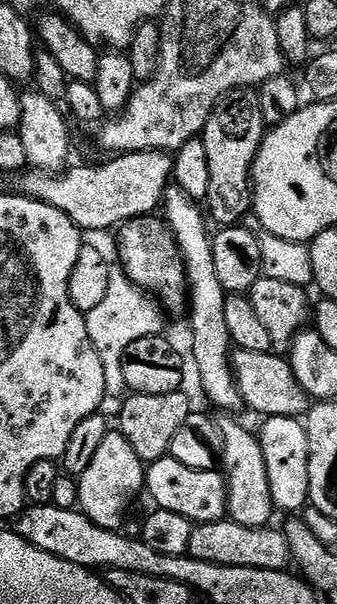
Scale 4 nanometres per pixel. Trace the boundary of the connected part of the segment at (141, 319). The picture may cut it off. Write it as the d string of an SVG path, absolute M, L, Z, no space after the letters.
M113 271L109 274L107 296L101 300L95 311L85 314L87 335L91 335L91 343L95 351L99 351L99 363L103 363L103 379L105 391L110 398L121 399L127 390L123 379L123 355L135 339L156 337L164 334L166 314L154 298L129 282L129 276L123 271Z

